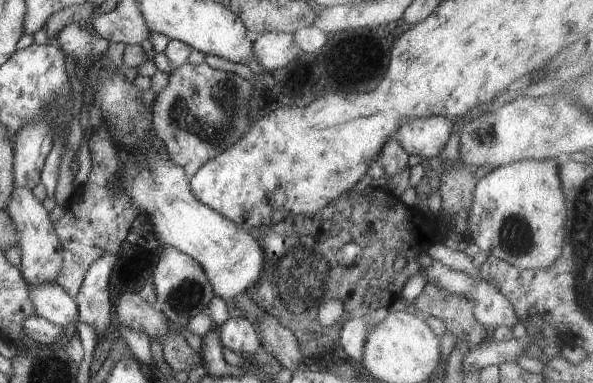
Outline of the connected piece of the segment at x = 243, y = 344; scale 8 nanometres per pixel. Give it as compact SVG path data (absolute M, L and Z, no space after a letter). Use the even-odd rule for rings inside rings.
M229 317L219 327L219 337L225 349L241 355L251 356L261 346L257 329L242 317Z

